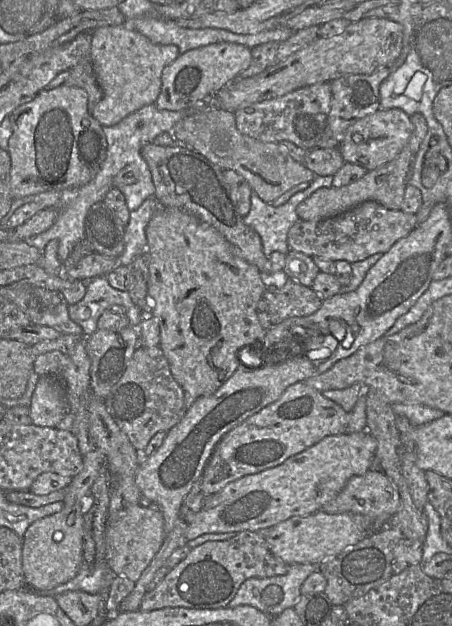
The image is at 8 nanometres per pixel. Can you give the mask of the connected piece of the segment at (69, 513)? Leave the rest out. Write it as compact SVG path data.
M99 448L83 456L83 468L64 488L63 508L58 513L33 522L23 536L22 569L26 587L37 592L46 592L70 581L76 576L83 563L83 514L81 498L91 492L91 487L106 458Z

